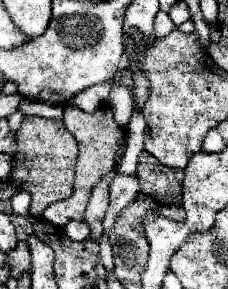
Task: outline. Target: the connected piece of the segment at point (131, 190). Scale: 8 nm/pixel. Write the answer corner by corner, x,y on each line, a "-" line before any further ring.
117,174
111,182
109,192
111,192
111,202
103,220
103,234
111,232
111,226
115,224
115,218
119,216
119,212
139,196
139,182
135,176

